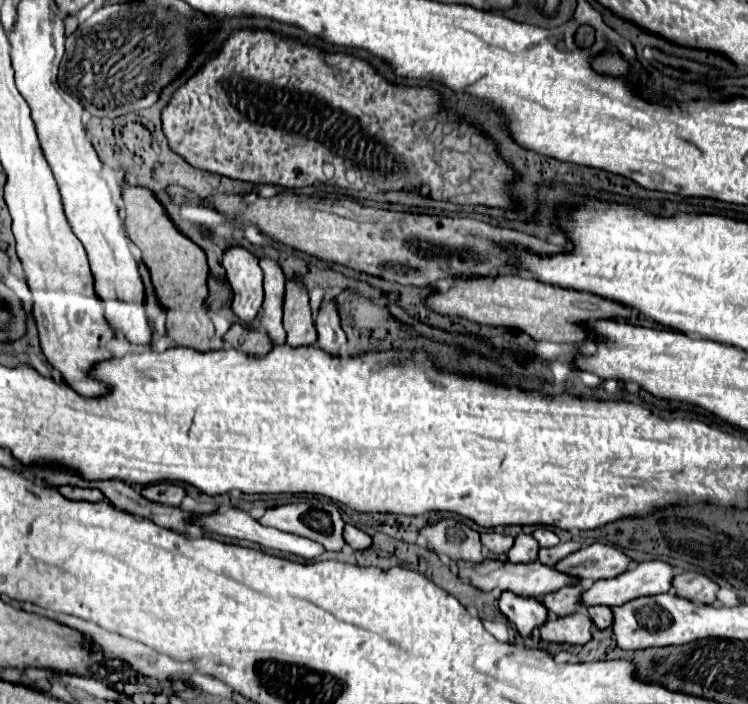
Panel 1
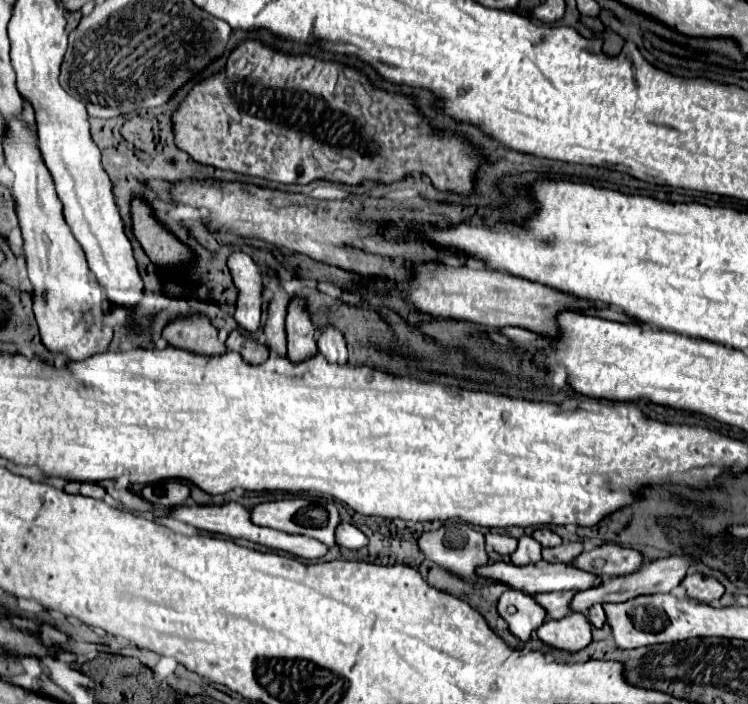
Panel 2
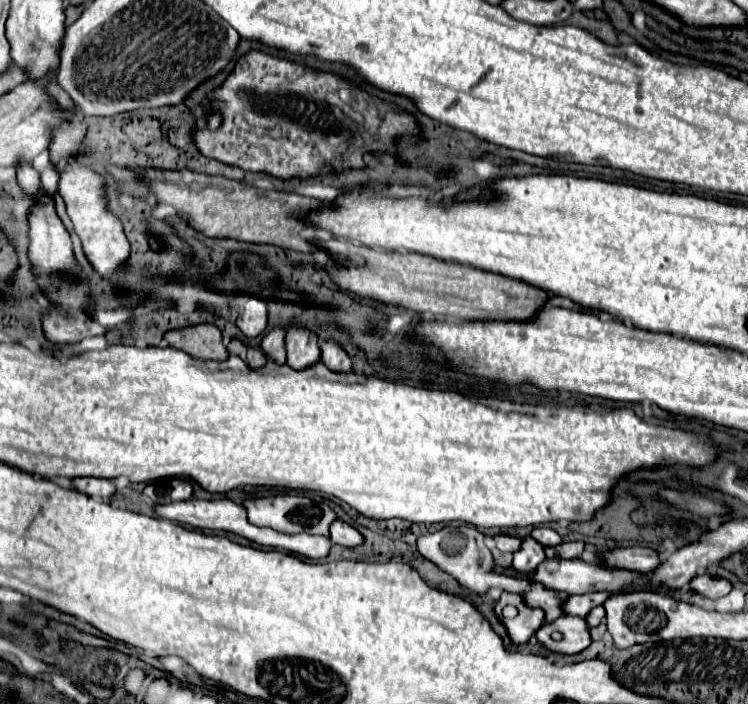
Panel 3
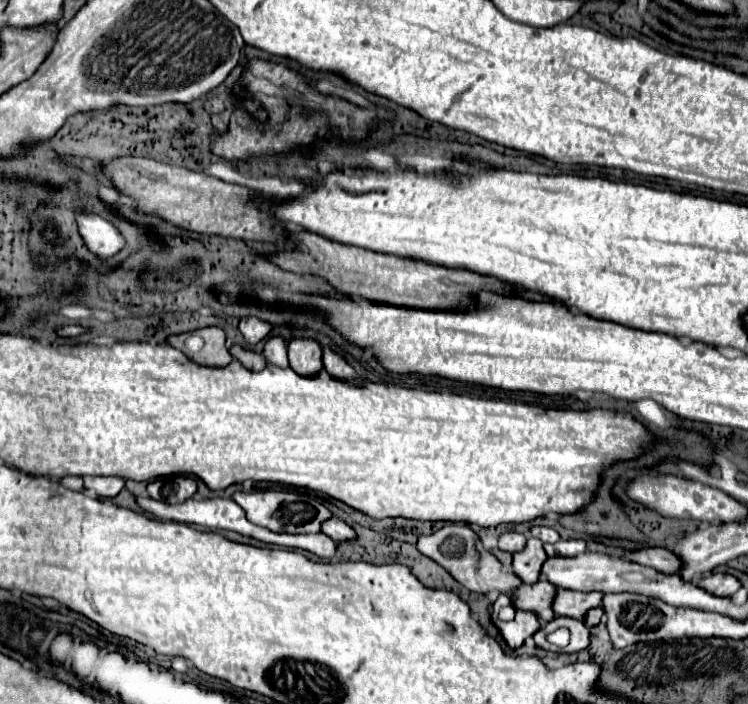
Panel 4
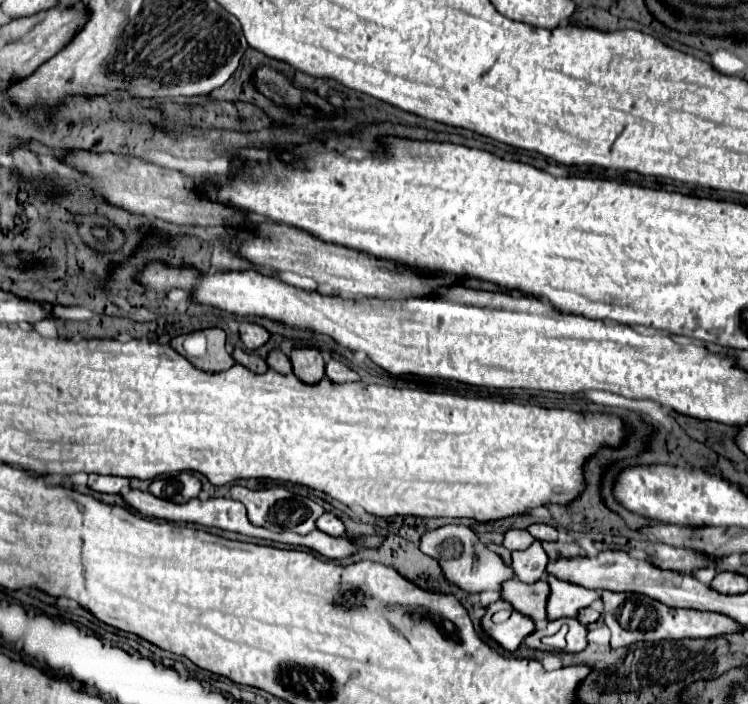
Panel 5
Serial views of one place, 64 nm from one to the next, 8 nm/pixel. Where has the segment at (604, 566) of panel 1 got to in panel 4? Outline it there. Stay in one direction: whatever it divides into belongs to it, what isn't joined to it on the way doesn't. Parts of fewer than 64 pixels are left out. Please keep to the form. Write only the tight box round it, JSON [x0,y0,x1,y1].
[630,548,684,574]

